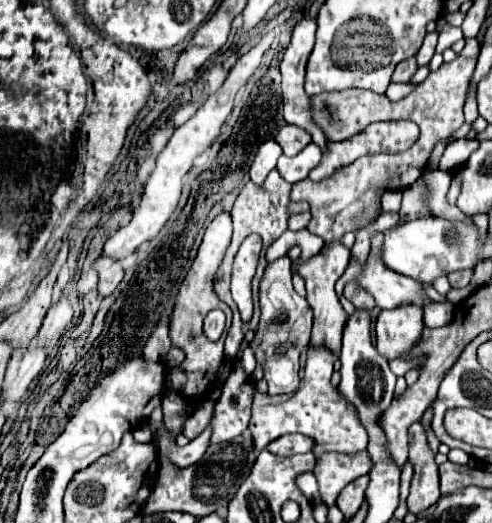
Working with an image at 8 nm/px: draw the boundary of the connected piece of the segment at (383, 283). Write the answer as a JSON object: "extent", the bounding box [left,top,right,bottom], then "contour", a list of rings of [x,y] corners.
{"extent":[336,233,428,309],"contour":[[[376,233],[372,237],[372,251],[370,251],[370,257],[368,257],[365,264],[360,264],[357,261],[351,260],[346,271],[338,279],[336,283],[336,295],[340,297],[342,295],[342,287],[346,285],[346,281],[360,281],[364,285],[364,289],[372,293],[372,297],[376,299],[376,305],[380,309],[396,309],[396,307],[402,307],[402,305],[418,305],[418,307],[424,307],[428,303],[428,295],[424,291],[424,285],[410,279],[410,277],[404,277],[400,273],[394,273],[392,269],[386,269],[382,263],[380,263],[380,245],[382,245],[382,233]]]}

